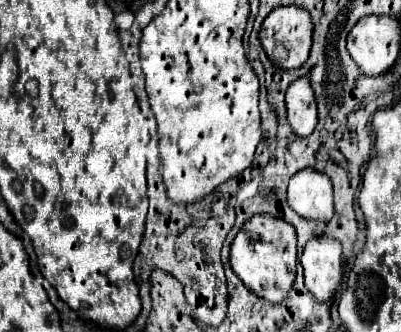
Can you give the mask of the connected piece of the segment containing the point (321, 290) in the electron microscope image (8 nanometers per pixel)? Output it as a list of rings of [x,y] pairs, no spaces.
[[[316,236],[304,244],[304,252],[300,256],[300,264],[304,268],[306,288],[316,298],[332,298],[342,286],[342,246],[332,236]]]

